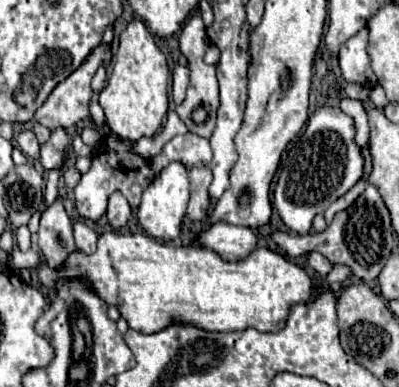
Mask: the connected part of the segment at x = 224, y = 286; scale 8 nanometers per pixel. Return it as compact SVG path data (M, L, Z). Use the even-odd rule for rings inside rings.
M129 231L101 233L93 255L75 251L61 271L51 271L41 263L37 273L39 281L49 289L55 279L87 279L97 295L105 303L115 305L129 327L141 333L163 331L171 323L191 323L193 327L219 333L243 331L247 327L279 331L289 317L289 307L305 303L313 295L307 273L267 247L251 251L247 259L225 263L209 249L169 247Z

